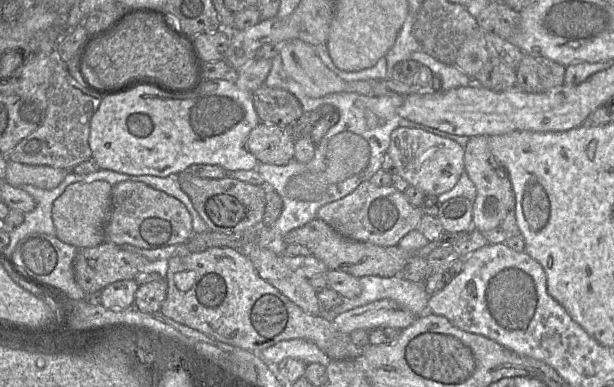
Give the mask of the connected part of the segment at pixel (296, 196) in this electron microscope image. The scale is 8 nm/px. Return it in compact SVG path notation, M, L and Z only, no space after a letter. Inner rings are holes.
M279 54L271 60L271 69L263 85L283 89L293 94L300 102L304 112L316 110L322 105L331 105L339 113L337 123L315 145L315 153L308 163L293 159L283 166L259 164L254 168L266 182L267 188L274 189L283 200L283 209L276 222L269 228L258 227L256 243L278 255L284 254L287 244L284 236L317 218L317 212L323 205L337 201L352 193L362 182L369 181L380 170L383 157L390 144L390 135L397 128L423 130L457 142L465 148L469 138L458 136L414 123L398 115L397 109L403 104L405 96L363 96L357 93L332 93L321 98L310 98L302 87L283 70ZM371 110L379 117L379 125L369 129L365 125L364 113Z

